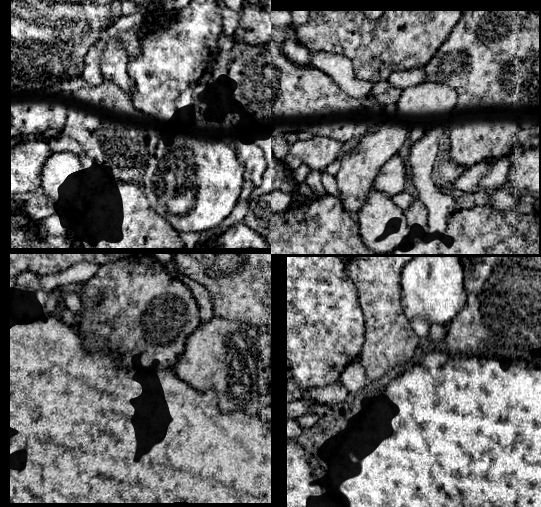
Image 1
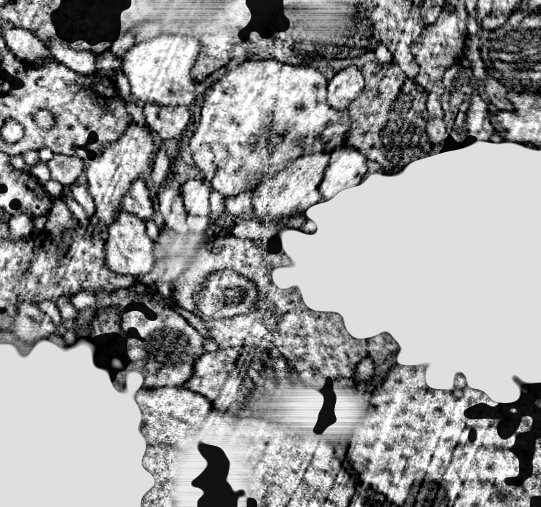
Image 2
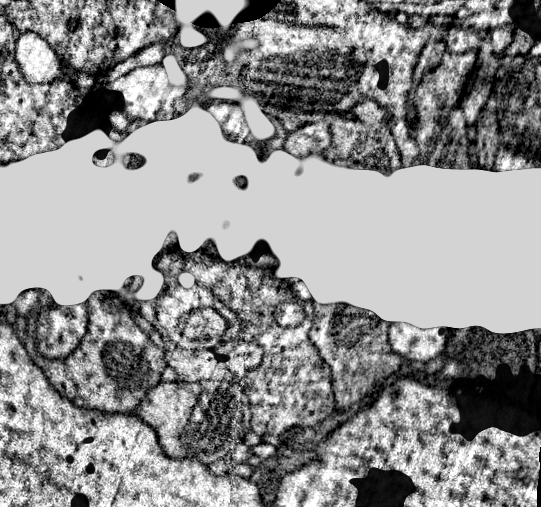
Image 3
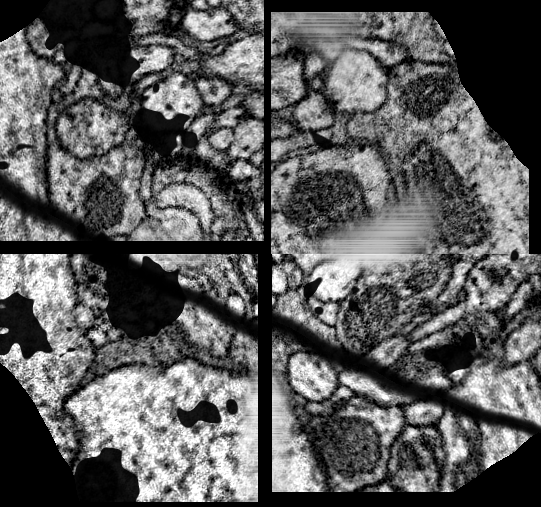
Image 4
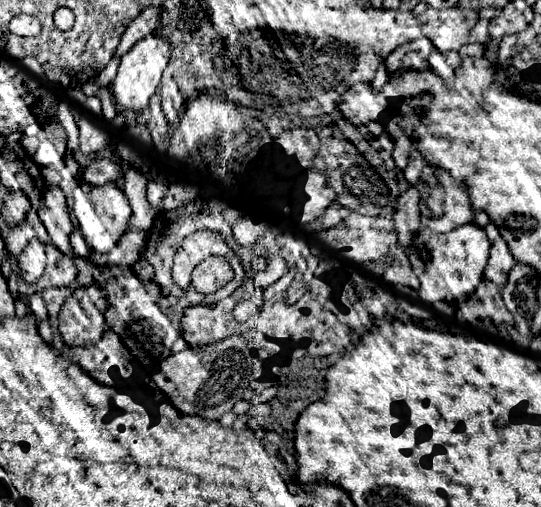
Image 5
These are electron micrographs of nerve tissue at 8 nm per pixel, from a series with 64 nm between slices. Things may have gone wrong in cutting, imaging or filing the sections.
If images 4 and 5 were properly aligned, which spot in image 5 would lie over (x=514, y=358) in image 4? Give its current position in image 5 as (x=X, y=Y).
(x=488, y=112)

